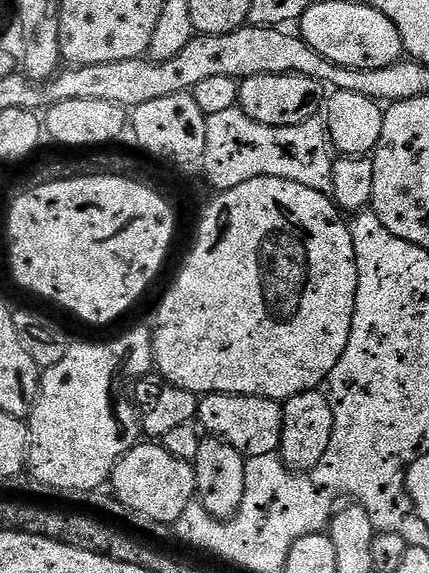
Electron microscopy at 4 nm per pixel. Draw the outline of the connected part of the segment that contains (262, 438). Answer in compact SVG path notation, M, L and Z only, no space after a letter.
M204 395L199 401L197 423L208 436L224 439L245 457L275 455L281 441L283 409L273 399L248 395Z

